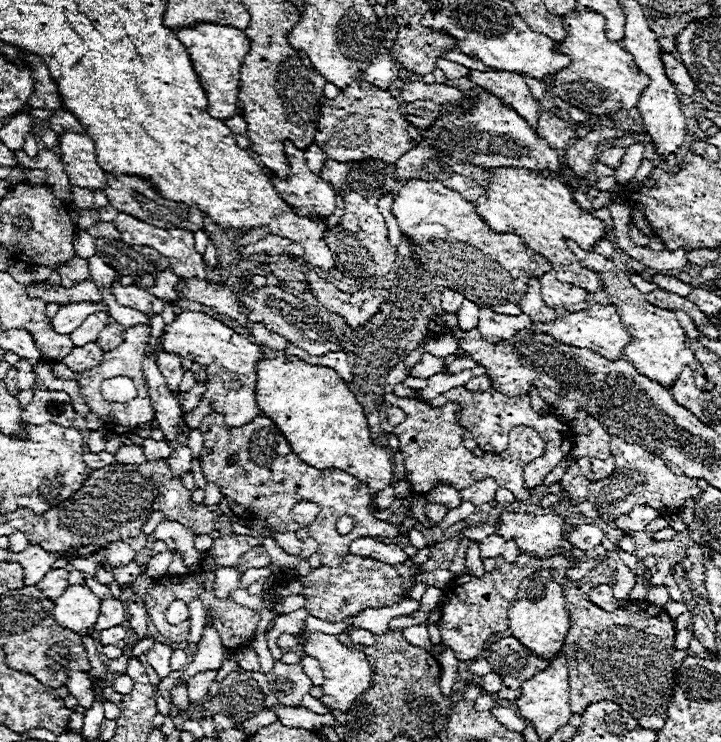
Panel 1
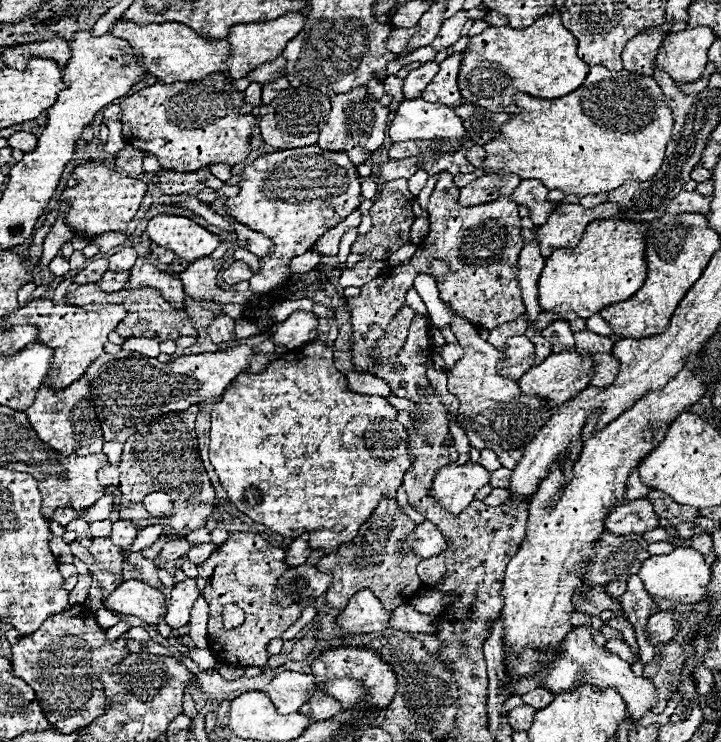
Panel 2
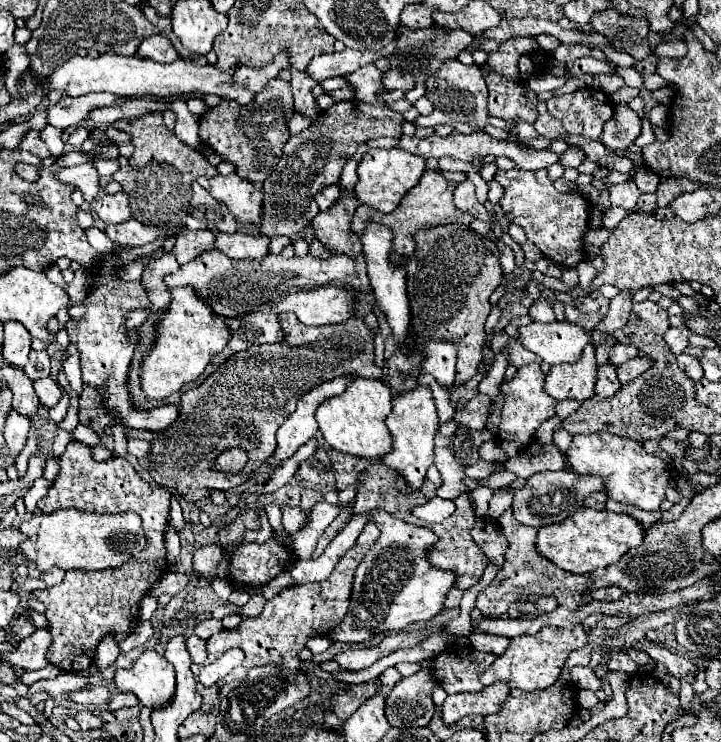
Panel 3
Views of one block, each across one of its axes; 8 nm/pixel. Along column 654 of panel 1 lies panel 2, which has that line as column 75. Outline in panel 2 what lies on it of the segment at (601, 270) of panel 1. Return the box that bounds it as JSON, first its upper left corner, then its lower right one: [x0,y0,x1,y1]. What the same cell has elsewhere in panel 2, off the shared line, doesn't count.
[4,300,126,390]

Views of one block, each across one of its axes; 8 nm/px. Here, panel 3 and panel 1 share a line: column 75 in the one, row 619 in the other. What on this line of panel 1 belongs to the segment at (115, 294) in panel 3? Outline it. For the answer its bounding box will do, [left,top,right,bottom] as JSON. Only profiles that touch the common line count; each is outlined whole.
[298,554,404,622]

